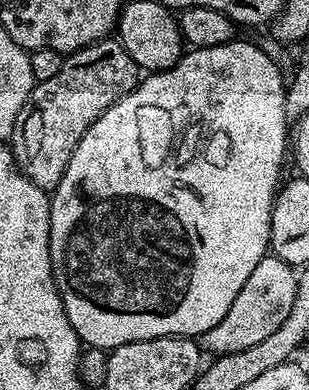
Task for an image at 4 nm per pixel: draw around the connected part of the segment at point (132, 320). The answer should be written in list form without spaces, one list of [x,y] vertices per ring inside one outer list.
[[[235,38],[223,46],[186,51],[173,68],[146,75],[137,87],[107,109],[87,130],[87,134],[83,134],[79,146],[75,146],[71,154],[71,162],[67,162],[67,170],[59,186],[52,189],[49,202],[49,249],[53,277],[61,295],[63,310],[67,310],[67,318],[82,345],[112,350],[127,342],[160,336],[201,338],[207,330],[211,330],[211,326],[219,326],[219,322],[223,322],[223,314],[231,310],[235,294],[243,290],[243,282],[251,278],[251,270],[255,270],[255,266],[259,266],[259,262],[270,251],[273,202],[277,199],[283,180],[281,163],[287,160],[287,137],[291,132],[290,121],[285,119],[286,87],[286,77],[281,77],[276,62],[263,49]]]

